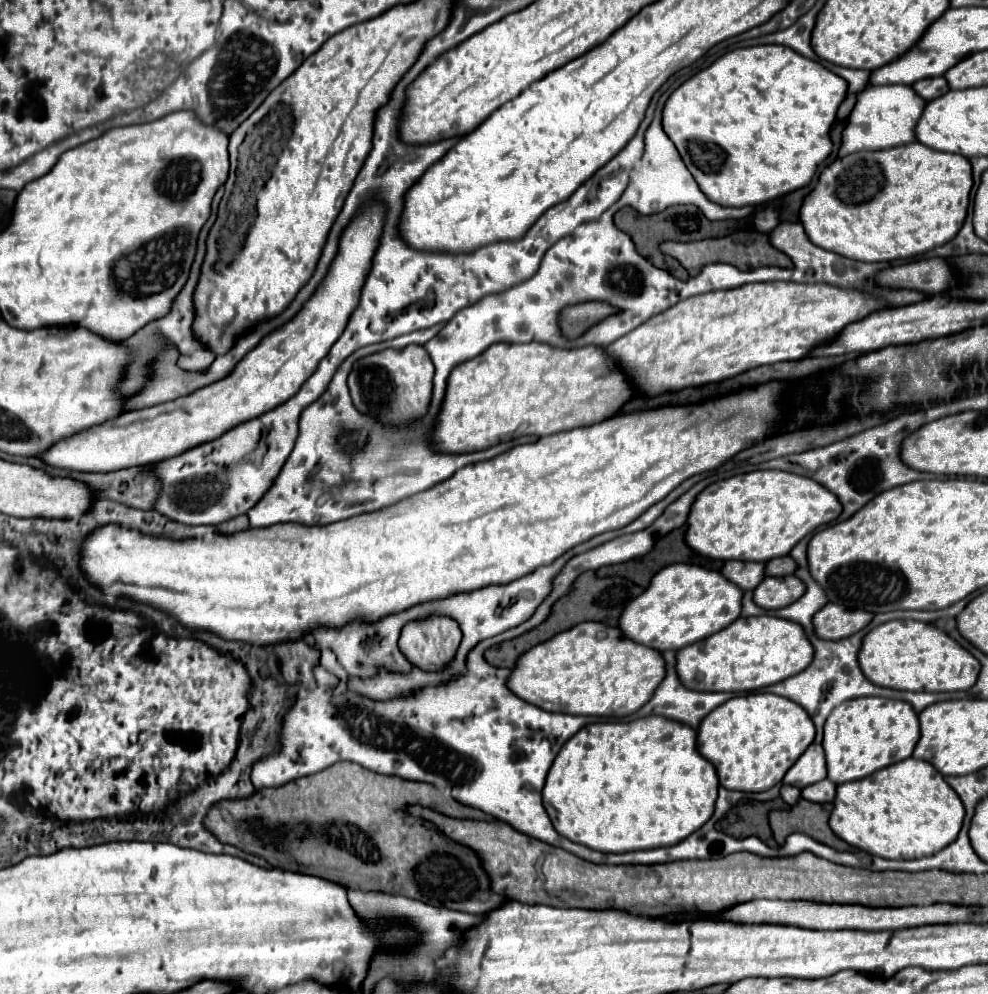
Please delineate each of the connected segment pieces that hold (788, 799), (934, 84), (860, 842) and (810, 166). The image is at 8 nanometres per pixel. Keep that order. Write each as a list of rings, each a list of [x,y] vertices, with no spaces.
[[[783,785],[783,787],[781,787],[781,797],[783,797],[785,803],[795,805],[795,803],[801,799],[801,789],[797,789],[797,787],[793,787],[793,785]]]
[[[929,77],[929,79],[921,79],[913,85],[913,89],[917,91],[917,95],[921,95],[925,101],[937,99],[939,95],[945,95],[949,91],[949,85],[945,81],[945,77]]]
[[[909,757],[873,773],[871,777],[843,783],[843,787],[839,785],[829,825],[835,835],[839,835],[839,839],[871,855],[879,855],[883,859],[917,859],[933,855],[935,851],[947,847],[947,843],[953,843],[955,835],[961,829],[963,817],[965,807],[959,795],[955,795],[955,791],[947,785],[945,777],[939,775],[939,771],[935,771],[935,767],[931,767],[927,761],[917,761]]]
[[[755,45],[755,47],[745,47],[745,49],[735,49],[723,57],[719,57],[711,67],[699,71],[697,75],[693,75],[691,79],[687,79],[679,89],[673,91],[673,95],[667,99],[665,109],[663,109],[663,129],[669,135],[669,139],[675,143],[677,151],[681,153],[687,169],[691,171],[691,175],[695,177],[699,189],[713,201],[719,203],[723,207],[745,207],[745,205],[761,205],[767,201],[773,201],[781,195],[787,195],[795,189],[805,187],[811,177],[817,171],[817,165],[821,161],[825,161],[833,149],[829,131],[831,125],[837,117],[837,109],[843,103],[843,99],[847,97],[847,81],[835,73],[831,73],[827,67],[823,67],[817,61],[811,61],[803,55],[799,55],[797,51],[791,51],[789,47],[783,45]]]

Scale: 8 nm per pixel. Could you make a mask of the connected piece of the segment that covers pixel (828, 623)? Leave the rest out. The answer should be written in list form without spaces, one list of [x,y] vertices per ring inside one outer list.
[[[827,603],[819,615],[813,617],[815,631],[821,639],[845,639],[871,623],[873,615],[869,611],[851,611],[839,607],[839,603]]]

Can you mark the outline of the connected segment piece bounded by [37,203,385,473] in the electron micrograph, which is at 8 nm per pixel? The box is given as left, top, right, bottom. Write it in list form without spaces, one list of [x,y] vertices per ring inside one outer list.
[[[369,203],[345,227],[339,243],[339,253],[313,297],[287,323],[287,327],[273,331],[259,343],[259,347],[247,353],[229,377],[187,397],[179,397],[175,401],[141,411],[123,413],[119,415],[119,419],[109,419],[99,427],[79,431],[75,439],[63,439],[63,443],[51,447],[47,455],[37,457],[51,467],[89,473],[109,473],[127,467],[143,467],[175,457],[199,443],[211,441],[223,435],[227,429],[245,423],[257,415],[263,415],[293,397],[305,383],[305,379],[317,369],[319,361],[329,353],[333,343],[341,337],[349,315],[359,303],[359,291],[371,267],[371,257],[375,253],[377,239],[383,227],[383,213],[385,211],[379,203]]]

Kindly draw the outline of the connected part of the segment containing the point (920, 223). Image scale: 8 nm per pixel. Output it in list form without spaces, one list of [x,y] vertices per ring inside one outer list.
[[[919,141],[881,151],[861,151],[841,157],[821,171],[817,187],[803,201],[799,219],[807,237],[821,249],[855,261],[909,259],[945,245],[957,235],[967,215],[971,187],[971,163],[963,155],[935,151]]]

